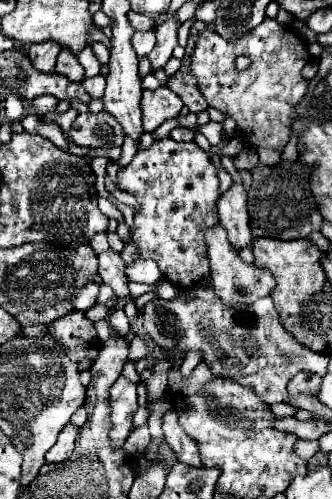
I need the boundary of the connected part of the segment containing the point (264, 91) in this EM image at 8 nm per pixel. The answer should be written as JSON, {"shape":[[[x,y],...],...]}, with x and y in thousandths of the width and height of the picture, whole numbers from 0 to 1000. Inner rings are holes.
{"shape":[[[795,36],[783,52],[711,84],[675,80],[633,60],[602,64],[590,100],[572,116],[572,144],[590,152],[596,176],[633,216],[705,236],[717,261],[747,277],[735,285],[753,297],[819,297],[849,305],[873,281],[886,212],[928,184],[928,160],[910,152],[910,136],[928,120],[928,96],[886,64],[819,36]],[[723,108],[759,120],[759,132],[741,144],[717,144],[705,132],[705,120]]]}

